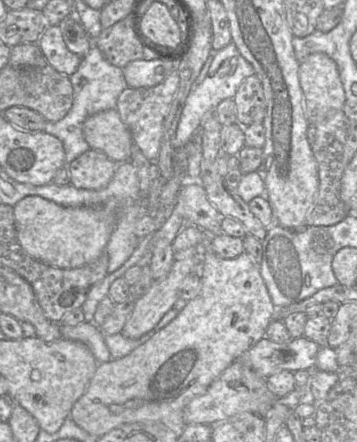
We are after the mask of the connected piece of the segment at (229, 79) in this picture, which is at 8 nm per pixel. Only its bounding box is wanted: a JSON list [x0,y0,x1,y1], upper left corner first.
[174,42,254,148]

